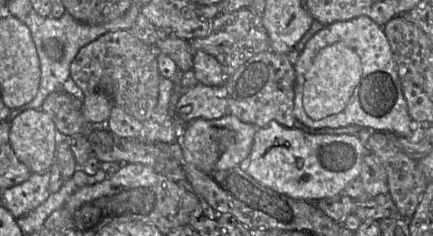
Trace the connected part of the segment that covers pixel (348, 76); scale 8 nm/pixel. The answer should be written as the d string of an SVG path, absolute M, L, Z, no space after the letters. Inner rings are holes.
M359 16L325 25L307 41L294 69L293 112L305 126L318 129L356 125L371 131L411 136L412 119L397 64L383 26L371 18Z

